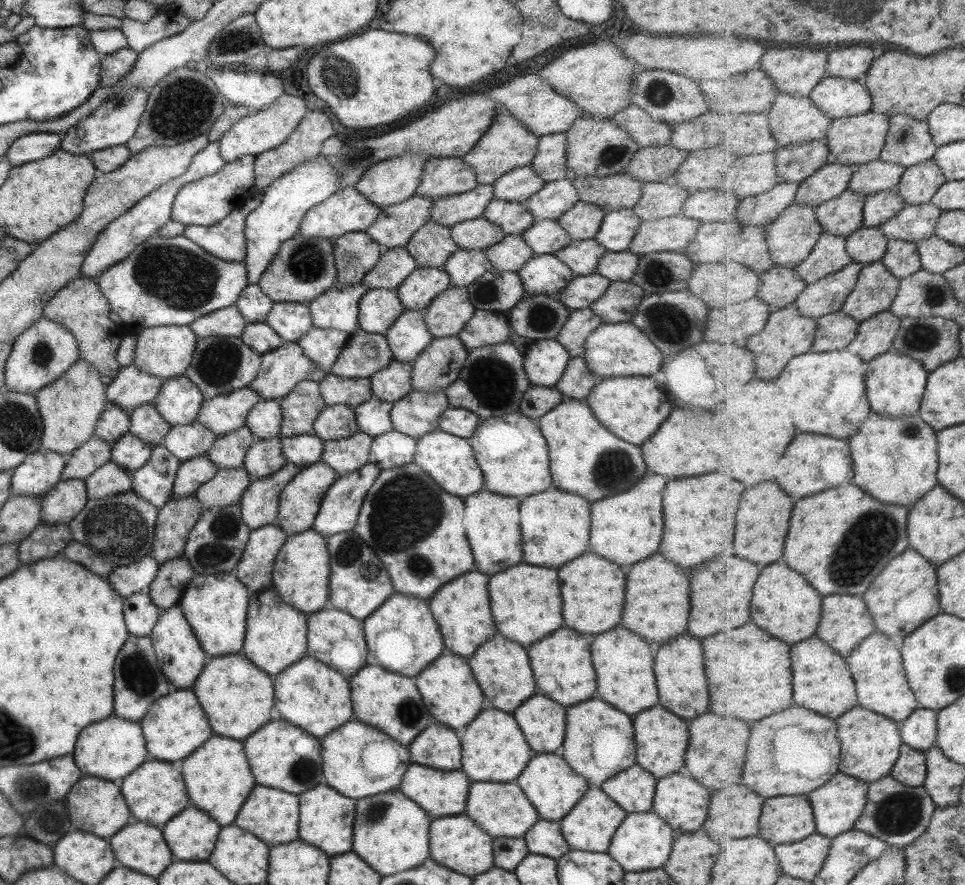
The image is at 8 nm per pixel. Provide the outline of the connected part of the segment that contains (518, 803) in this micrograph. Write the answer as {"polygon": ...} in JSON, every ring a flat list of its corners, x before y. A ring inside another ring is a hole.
{"polygon":[[471,782,469,784,469,792,467,792,467,802,465,802,465,814,481,830,485,830,485,832,489,830,489,836,495,836,495,838,499,838,499,836,519,838,519,836,523,836,537,822,537,814,533,810,533,806,529,804,529,799,523,796,523,791,519,790,519,786,515,786,515,784],[499,794,507,794,507,796,503,796,509,802,507,808,499,808,497,806,497,796]]}

